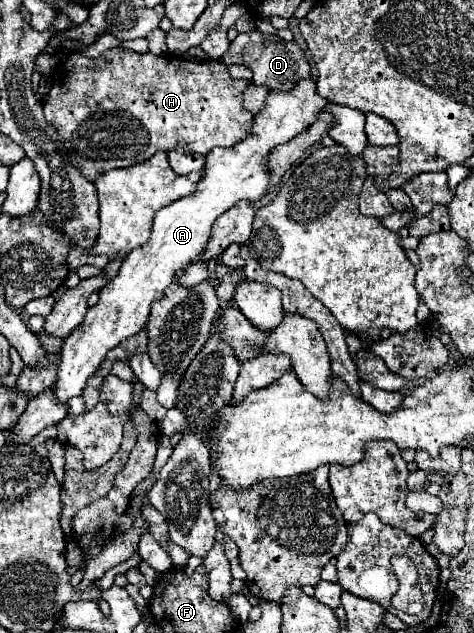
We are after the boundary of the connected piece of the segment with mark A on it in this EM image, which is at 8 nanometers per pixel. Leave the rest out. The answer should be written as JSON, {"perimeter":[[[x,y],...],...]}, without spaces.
{"perimeter":[[[301,80],[291,92],[269,92],[265,108],[255,114],[253,132],[247,140],[229,146],[229,148],[213,148],[205,160],[203,178],[197,184],[197,190],[185,198],[175,200],[167,208],[161,208],[155,214],[155,224],[149,240],[129,252],[123,260],[119,274],[107,282],[107,286],[99,292],[97,306],[89,308],[85,320],[69,334],[63,342],[61,364],[57,370],[57,380],[53,384],[55,400],[65,404],[73,396],[81,396],[87,380],[95,376],[107,352],[113,350],[123,340],[135,336],[149,318],[149,308],[153,300],[159,300],[165,288],[173,282],[173,274],[179,268],[185,268],[193,256],[201,254],[209,240],[209,232],[215,220],[233,208],[241,200],[257,202],[267,194],[269,186],[269,170],[265,168],[265,160],[269,152],[299,136],[313,120],[317,112],[325,108],[327,100],[315,94],[313,80]]]}

